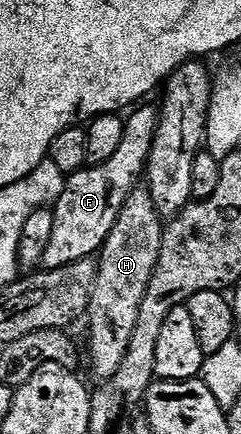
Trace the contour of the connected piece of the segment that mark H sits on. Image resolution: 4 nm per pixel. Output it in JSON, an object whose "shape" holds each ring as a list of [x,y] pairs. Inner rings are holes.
{"shape":[[[137,187],[133,189],[130,196],[126,199],[126,203],[122,207],[122,211],[118,215],[118,219],[114,223],[106,243],[99,251],[96,262],[96,282],[90,291],[90,303],[86,314],[86,322],[88,321],[88,353],[86,349],[86,361],[87,364],[88,361],[92,364],[92,373],[97,377],[97,382],[109,381],[114,375],[114,371],[118,371],[118,367],[122,367],[122,359],[126,359],[126,347],[130,347],[130,338],[134,335],[134,326],[138,324],[138,307],[142,307],[142,298],[146,296],[146,287],[150,287],[150,279],[154,275],[154,267],[158,267],[158,255],[162,251],[162,239],[164,238],[165,228],[165,222],[158,215],[158,211],[154,207],[154,199],[150,199],[147,188]]]}

